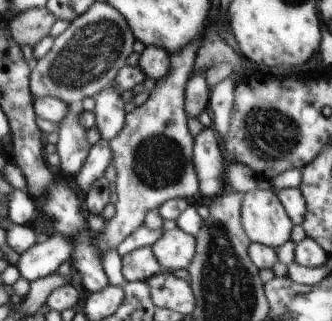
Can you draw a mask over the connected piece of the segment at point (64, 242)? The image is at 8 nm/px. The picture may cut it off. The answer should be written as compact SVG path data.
M55 234L47 240L39 240L35 246L30 246L27 252L20 254L16 267L21 278L33 282L56 272L63 262L71 258L71 252L71 240L61 234Z

